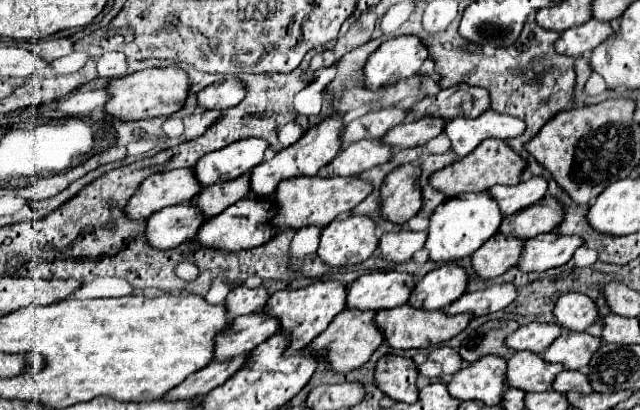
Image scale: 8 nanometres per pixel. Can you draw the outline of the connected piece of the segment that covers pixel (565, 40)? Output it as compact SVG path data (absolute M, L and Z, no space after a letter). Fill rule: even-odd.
M590 19L584 25L578 25L560 33L560 37L556 39L556 53L570 55L570 57L586 55L596 45L600 45L604 37L608 37L608 33L612 33L610 23L600 23Z

